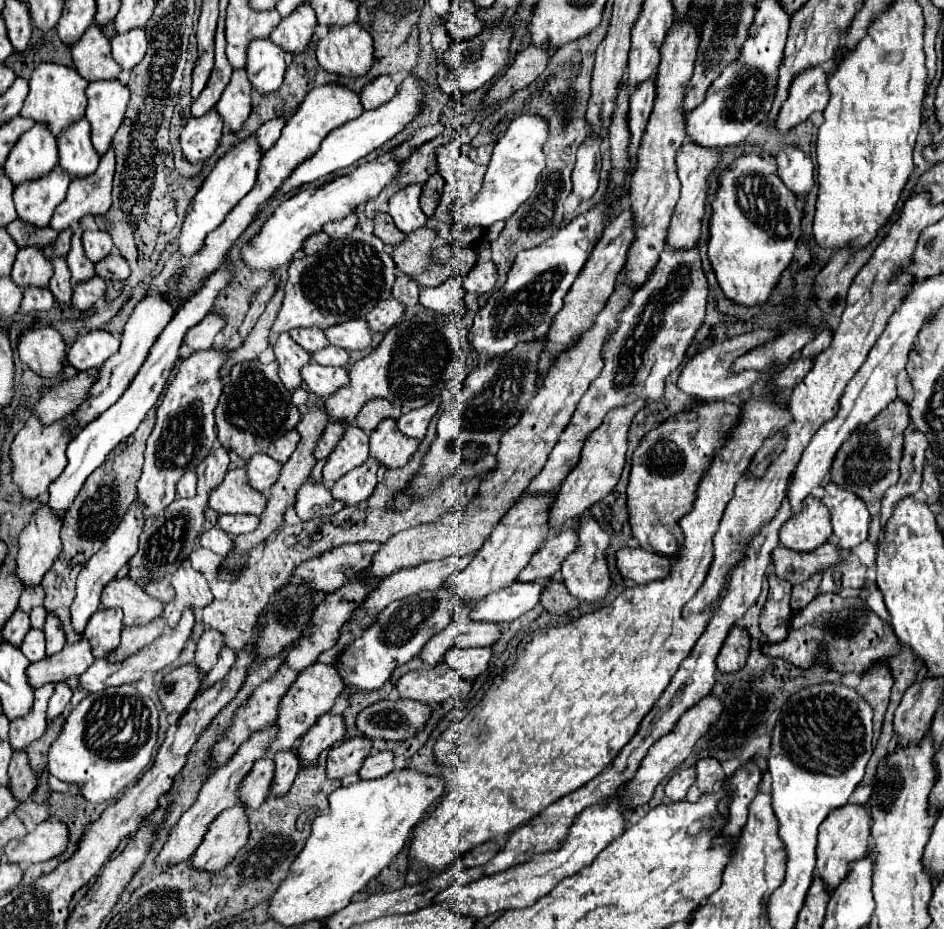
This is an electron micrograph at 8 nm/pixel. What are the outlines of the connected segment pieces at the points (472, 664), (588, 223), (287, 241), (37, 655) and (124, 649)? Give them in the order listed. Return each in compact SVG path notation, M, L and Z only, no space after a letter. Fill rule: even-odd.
M451 647L443 661L455 669L463 679L475 679L479 673L487 671L491 659L491 649L461 649L461 647Z
M609 197L601 207L593 207L573 219L569 225L561 227L545 243L521 251L515 257L507 273L507 281L487 297L485 305L473 319L469 341L481 359L499 359L517 343L531 343L547 335L553 317L557 311L561 311L561 299L573 285L573 279L579 275L585 259L589 259L589 251L593 251L597 239L603 235L607 221L607 203Z
M391 159L387 163L377 163L377 161L365 161L361 163L355 171L351 171L349 175L337 177L329 183L325 183L319 189L303 189L297 195L293 195L291 199L283 201L275 213L263 223L263 227L259 229L259 233L251 239L251 243L245 243L241 247L241 259L243 263L251 269L251 271L265 271L265 269L279 269L285 263L291 261L293 253L301 249L301 243L321 231L321 227L327 221L333 219L343 219L345 215L349 215L349 211L353 211L355 207L367 203L369 199L377 197L379 191L391 183L391 179L397 175L399 169L399 161Z
M29 629L29 633L21 641L21 651L29 661L41 661L45 657L45 637L39 629Z
M157 617L147 625L141 627L123 627L121 631L121 643L117 649L113 649L109 653L109 661L121 661L129 655L133 655L135 651L139 651L141 647L149 645L153 639L157 639L167 627L165 617Z

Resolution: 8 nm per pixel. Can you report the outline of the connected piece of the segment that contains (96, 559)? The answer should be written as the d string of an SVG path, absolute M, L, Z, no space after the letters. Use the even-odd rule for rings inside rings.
M133 503L129 507L129 511L125 513L125 517L121 519L119 527L113 531L113 535L109 535L105 545L87 561L87 565L79 573L77 595L75 595L75 601L71 605L71 623L73 623L73 629L75 629L77 635L83 635L89 617L99 609L101 593L105 589L105 583L109 583L109 579L115 579L119 569L137 553L137 541L139 541L143 525L145 525L145 519L141 519L141 507L137 507L137 503Z

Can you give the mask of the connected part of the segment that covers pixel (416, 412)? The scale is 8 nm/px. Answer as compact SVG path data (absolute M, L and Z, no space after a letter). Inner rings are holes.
M433 401L427 407L421 407L421 409L413 409L407 415L399 417L397 427L409 437L423 439L425 431L427 431L427 425L429 425L431 417L437 413L437 409L439 409L439 401Z

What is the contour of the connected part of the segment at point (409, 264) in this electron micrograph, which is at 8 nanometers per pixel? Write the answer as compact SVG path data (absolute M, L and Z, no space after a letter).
M421 227L417 231L411 231L401 243L393 245L391 257L395 265L405 271L407 275L417 275L427 269L429 265L429 255L433 249L437 233L429 227Z

